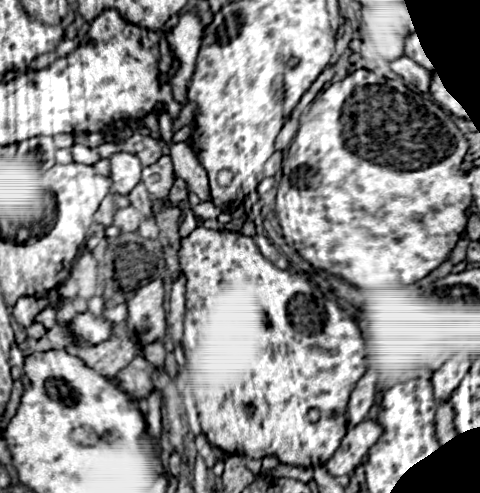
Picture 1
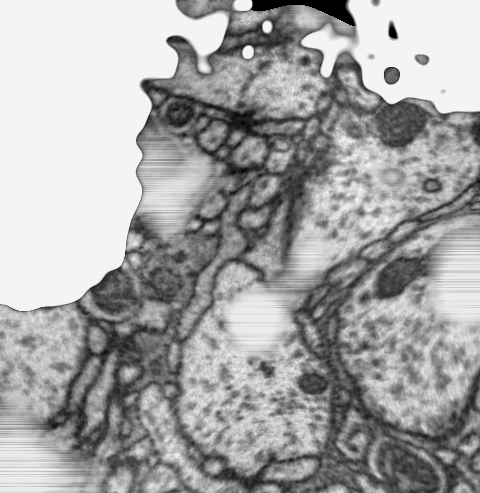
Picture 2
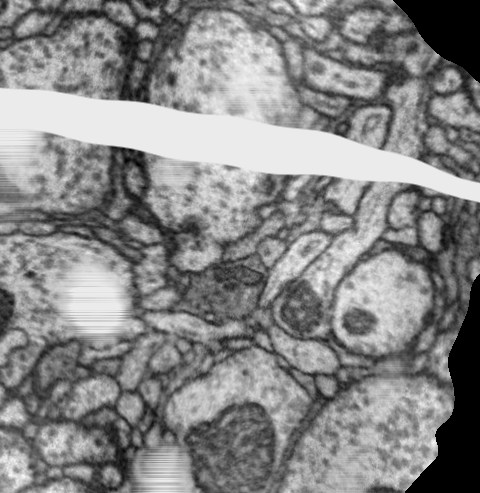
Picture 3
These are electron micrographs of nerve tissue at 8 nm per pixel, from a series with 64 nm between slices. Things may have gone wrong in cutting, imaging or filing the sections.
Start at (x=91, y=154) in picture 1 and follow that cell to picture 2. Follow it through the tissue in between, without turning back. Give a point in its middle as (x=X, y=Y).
(x=211, y=138)

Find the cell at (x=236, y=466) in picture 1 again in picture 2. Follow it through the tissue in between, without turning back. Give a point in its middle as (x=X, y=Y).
(x=161, y=479)

